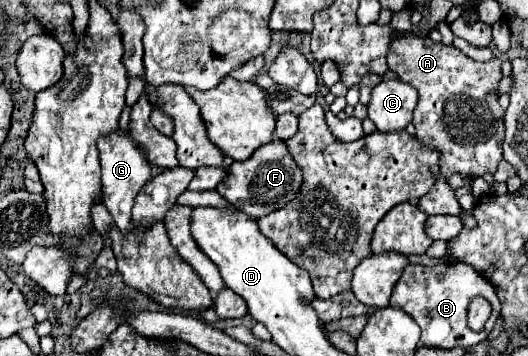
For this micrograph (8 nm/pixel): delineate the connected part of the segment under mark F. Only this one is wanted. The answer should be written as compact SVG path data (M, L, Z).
M275 140L263 148L257 148L257 152L251 154L251 158L247 158L245 162L233 162L233 166L229 168L229 176L223 180L223 184L217 186L217 192L241 212L259 219L279 208L281 202L293 200L299 194L299 186L299 166L289 156L287 146L281 140Z

